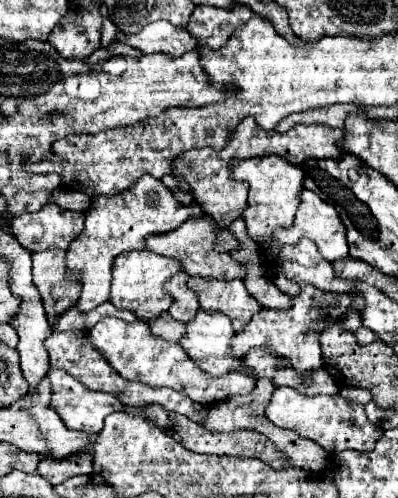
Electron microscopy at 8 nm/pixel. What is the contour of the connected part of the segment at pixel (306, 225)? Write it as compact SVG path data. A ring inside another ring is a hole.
M302 190L300 192L300 206L296 212L296 220L290 228L282 230L278 228L274 232L274 238L278 242L288 242L288 244L296 244L300 238L310 238L312 242L316 242L318 252L322 254L322 258L334 262L334 260L342 260L348 256L348 242L346 242L346 226L342 224L342 218L338 216L338 210L332 208L332 204L326 204L318 194L310 192L310 190Z

